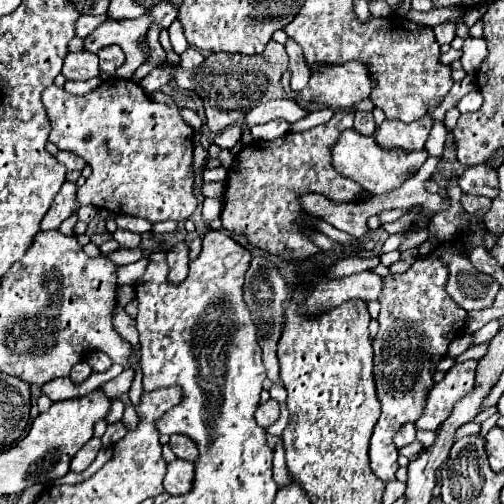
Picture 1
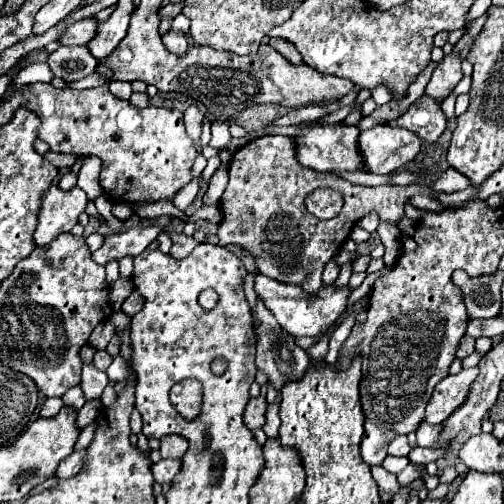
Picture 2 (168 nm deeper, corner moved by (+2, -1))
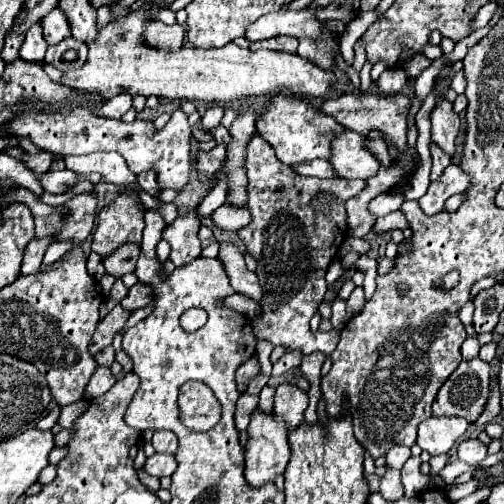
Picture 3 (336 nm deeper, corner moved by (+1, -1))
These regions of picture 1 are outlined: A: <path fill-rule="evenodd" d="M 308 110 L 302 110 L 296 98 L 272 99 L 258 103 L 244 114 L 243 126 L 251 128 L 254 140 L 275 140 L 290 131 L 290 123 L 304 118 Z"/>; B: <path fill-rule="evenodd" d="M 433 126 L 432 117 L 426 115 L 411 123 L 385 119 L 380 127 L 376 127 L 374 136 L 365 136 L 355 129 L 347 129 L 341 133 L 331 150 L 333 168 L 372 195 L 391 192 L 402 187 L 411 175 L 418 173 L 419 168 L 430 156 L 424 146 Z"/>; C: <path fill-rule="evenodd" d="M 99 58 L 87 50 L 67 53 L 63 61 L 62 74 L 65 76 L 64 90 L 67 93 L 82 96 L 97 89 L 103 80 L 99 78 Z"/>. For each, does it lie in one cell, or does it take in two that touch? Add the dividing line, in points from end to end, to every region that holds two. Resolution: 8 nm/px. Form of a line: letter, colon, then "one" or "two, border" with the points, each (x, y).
A: two, border (290, 122), (285, 119), (275, 118), (255, 124), (251, 128)
B: two, border (374, 136), (374, 139), (383, 147), (401, 147), (404, 150), (423, 149)
C: two, border (97, 75), (89, 79), (67, 81)

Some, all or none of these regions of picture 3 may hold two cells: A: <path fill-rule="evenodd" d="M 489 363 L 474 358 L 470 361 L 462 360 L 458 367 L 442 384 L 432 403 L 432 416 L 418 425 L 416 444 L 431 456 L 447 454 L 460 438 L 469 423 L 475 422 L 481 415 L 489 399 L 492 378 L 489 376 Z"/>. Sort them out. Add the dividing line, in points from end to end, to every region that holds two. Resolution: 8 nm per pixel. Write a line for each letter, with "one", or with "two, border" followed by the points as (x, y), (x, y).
A: two, border (432, 416), (458, 416), (463, 417), (469, 422)

